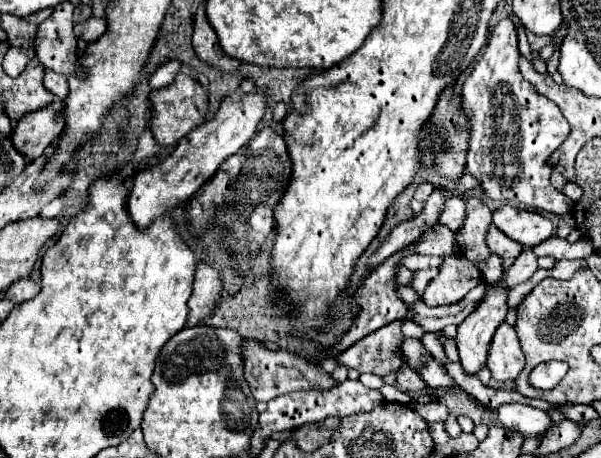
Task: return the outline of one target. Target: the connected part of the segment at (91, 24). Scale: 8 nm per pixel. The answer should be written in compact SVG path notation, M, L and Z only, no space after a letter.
M91 17L83 23L75 23L75 37L83 39L83 41L99 39L99 35L103 35L103 31L105 31L105 21L101 17Z

